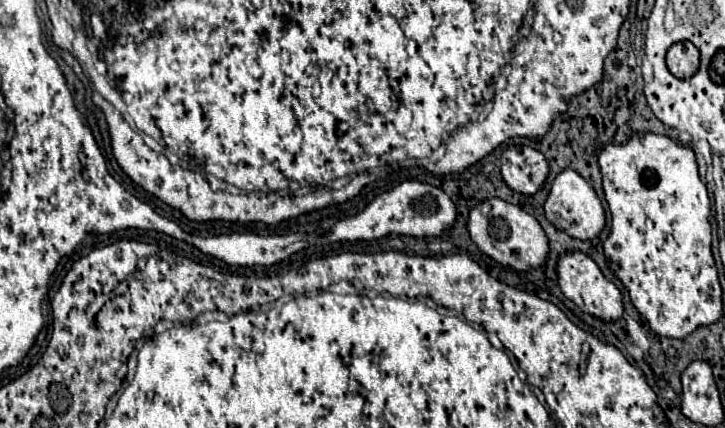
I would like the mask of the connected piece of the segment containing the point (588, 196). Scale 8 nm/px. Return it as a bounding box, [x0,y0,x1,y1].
[544,169,606,239]

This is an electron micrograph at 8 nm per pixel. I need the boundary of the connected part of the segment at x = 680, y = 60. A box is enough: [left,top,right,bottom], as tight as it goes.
[666,41,700,79]

